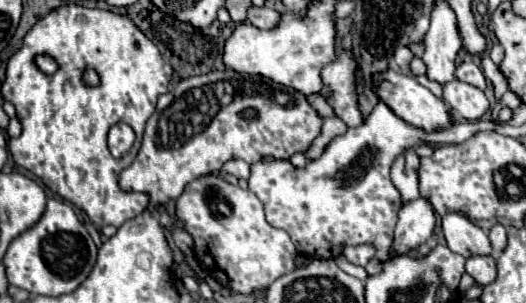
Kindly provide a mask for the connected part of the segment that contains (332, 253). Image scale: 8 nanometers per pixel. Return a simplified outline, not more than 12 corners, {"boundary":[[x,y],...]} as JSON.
{"boundary":[[378,101],[366,121],[294,167],[264,157],[250,191],[298,253],[372,245],[388,261],[402,207],[390,167],[454,145]]}

